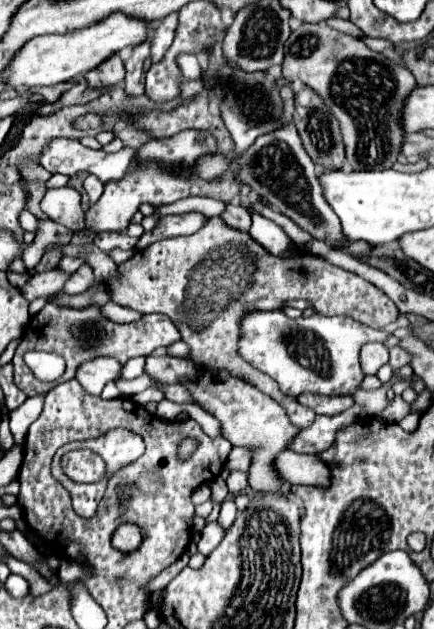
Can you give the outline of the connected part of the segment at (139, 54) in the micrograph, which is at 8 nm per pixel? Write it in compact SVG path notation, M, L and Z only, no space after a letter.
M150 40L142 44L142 48L134 48L130 60L124 64L126 66L126 94L128 96L142 96L142 80L150 68Z

